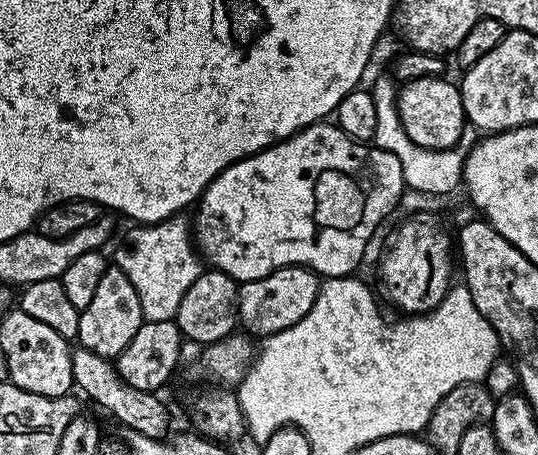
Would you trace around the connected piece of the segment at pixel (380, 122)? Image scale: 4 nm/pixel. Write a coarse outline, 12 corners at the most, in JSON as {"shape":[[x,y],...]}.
{"shape":[[392,75],[371,85],[372,143],[399,158],[405,187],[460,189],[466,149],[415,146],[397,109]]}

